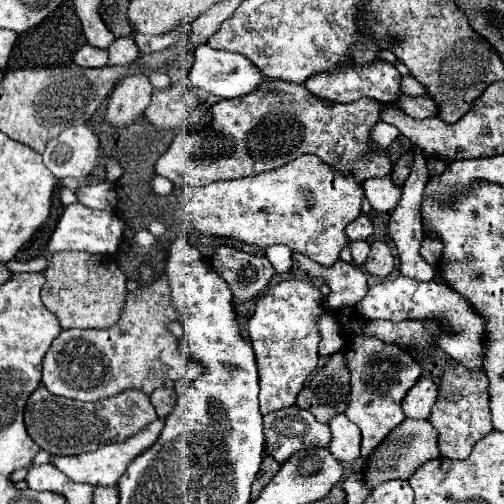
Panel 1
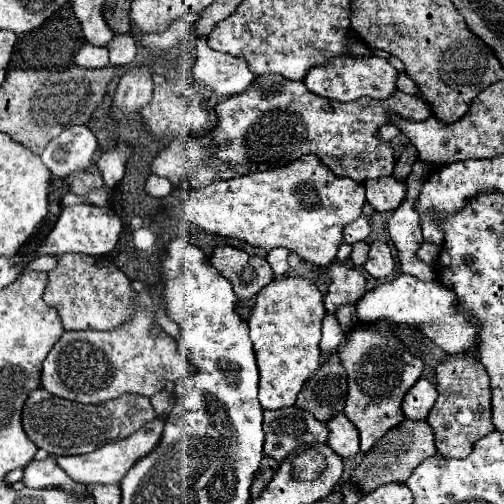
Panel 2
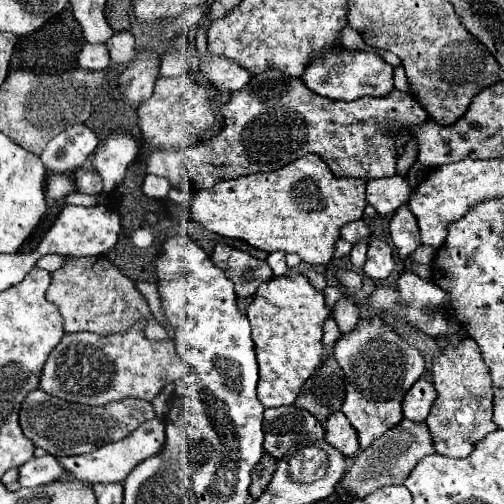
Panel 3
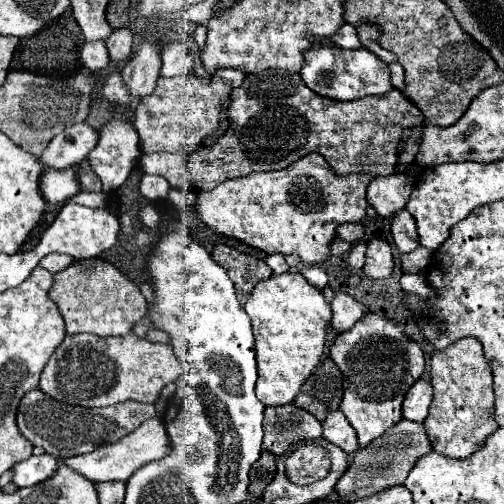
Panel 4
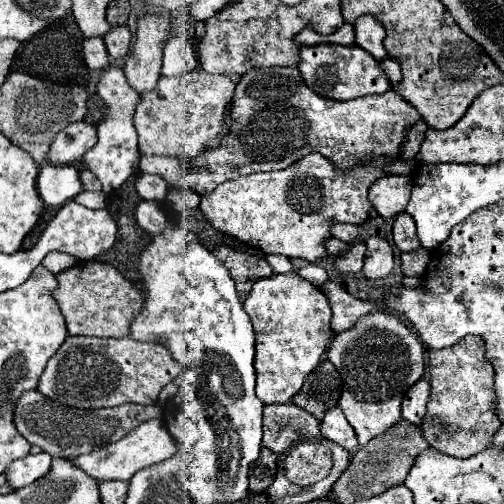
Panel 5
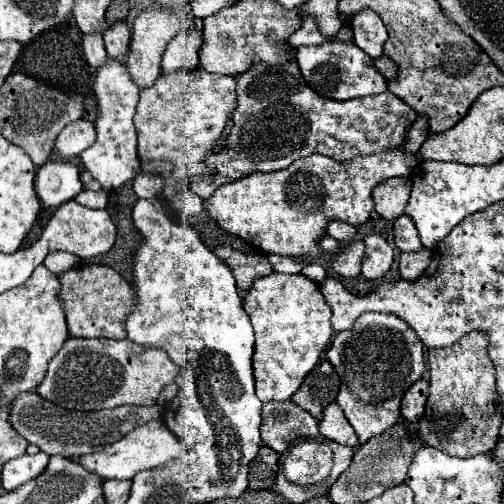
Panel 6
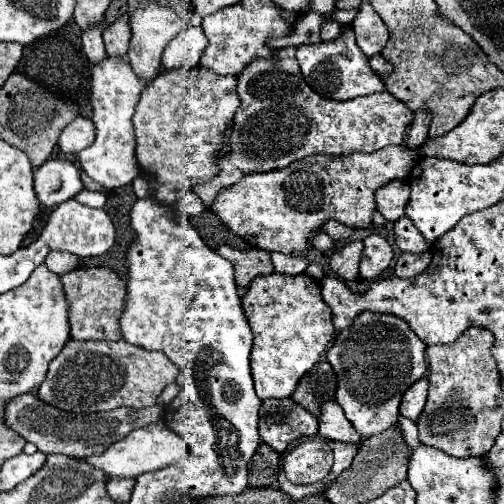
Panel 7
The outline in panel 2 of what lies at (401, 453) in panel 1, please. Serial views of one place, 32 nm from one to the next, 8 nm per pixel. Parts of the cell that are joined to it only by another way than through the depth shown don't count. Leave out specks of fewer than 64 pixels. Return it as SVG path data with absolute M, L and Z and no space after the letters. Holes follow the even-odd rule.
M402 420L398 426L390 428L366 454L360 456L356 466L350 470L346 482L354 484L364 496L368 492L374 492L382 484L390 482L406 482L416 464L428 456L436 456L436 446L434 446L434 436L432 430L428 428L428 422L424 420Z

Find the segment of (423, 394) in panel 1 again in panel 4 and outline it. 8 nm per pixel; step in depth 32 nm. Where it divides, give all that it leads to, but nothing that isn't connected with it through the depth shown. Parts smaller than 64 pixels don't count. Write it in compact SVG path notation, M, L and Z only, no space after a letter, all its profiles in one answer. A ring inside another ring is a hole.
M420 378L406 394L404 402L402 402L402 414L406 420L412 422L424 422L424 418L428 416L428 408L432 402L432 384L426 382L424 378Z

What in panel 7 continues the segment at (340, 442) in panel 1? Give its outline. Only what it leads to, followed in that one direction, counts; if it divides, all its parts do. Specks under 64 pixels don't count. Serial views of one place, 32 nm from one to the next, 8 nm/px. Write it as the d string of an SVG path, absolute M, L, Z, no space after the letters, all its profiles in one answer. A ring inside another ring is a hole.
M326 400L324 406L320 408L320 428L318 434L326 440L336 440L336 442L360 442L360 434L356 428L352 428L352 422L344 416L340 404L336 400Z

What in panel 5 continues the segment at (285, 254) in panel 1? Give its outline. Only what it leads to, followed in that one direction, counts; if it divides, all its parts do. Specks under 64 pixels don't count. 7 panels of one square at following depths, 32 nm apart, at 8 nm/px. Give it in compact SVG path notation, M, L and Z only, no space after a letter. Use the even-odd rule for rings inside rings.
M272 254L272 256L266 256L266 260L268 260L268 264L272 266L272 270L276 274L280 274L280 272L296 272L296 266L286 256Z

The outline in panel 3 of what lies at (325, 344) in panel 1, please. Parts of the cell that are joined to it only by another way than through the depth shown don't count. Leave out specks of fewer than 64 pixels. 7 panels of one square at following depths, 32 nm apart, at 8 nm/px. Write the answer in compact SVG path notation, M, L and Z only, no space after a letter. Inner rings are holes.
M332 318L326 320L326 324L324 324L324 340L322 340L322 342L324 342L326 346L332 346L332 344L338 340L338 336L340 336L340 332L338 332L334 320L332 320Z

